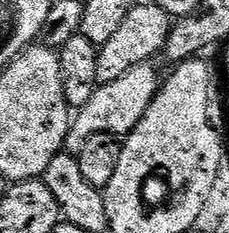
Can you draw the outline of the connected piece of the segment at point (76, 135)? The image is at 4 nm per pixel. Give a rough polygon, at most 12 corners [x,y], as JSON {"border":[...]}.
{"border":[[152,61],[99,84],[75,110],[67,152],[90,135],[123,139],[162,84]]}

